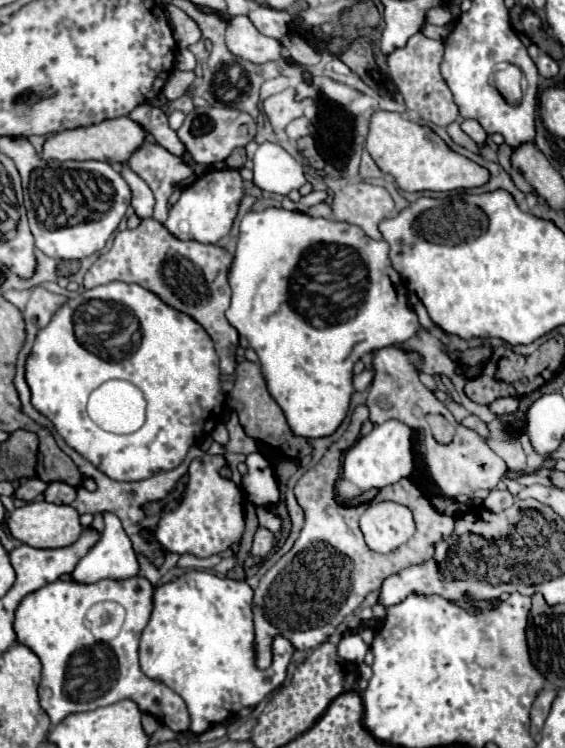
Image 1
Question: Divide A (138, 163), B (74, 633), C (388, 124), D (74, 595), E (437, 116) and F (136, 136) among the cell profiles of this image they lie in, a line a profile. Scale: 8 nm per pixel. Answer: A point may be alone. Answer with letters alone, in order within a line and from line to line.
A
B D
C
E
F

